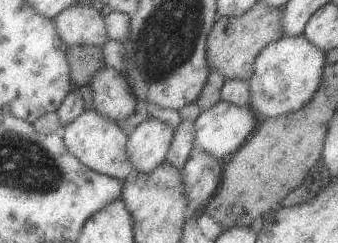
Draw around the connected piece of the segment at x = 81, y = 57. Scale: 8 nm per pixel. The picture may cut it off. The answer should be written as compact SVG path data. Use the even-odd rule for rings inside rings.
M71 46L69 59L72 62L76 88L91 85L95 73L108 66L103 55L103 46Z

